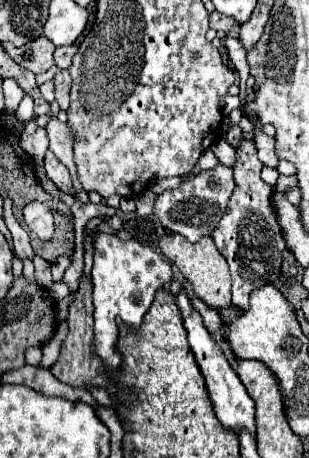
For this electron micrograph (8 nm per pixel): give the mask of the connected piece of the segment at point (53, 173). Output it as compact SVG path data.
M51 150L45 154L45 172L47 172L47 178L53 184L57 184L59 190L75 196L75 188L73 188L73 180L71 180L69 170L55 158L55 154Z

